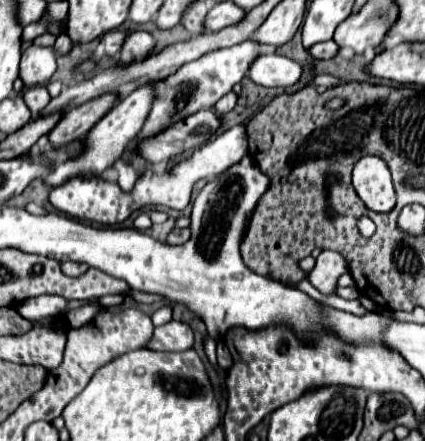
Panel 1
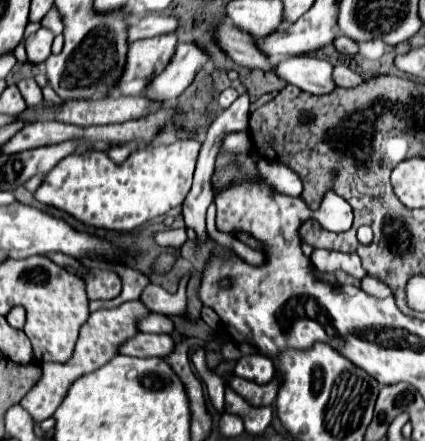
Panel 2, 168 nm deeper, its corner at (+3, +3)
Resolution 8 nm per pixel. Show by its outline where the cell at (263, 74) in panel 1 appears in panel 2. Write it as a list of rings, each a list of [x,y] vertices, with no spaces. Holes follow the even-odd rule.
[[[309,55],[285,57],[273,67],[273,73],[279,79],[283,79],[285,83],[297,85],[299,89],[309,91],[313,95],[329,93],[335,89],[331,71],[333,71],[333,65],[329,61],[315,59]]]

